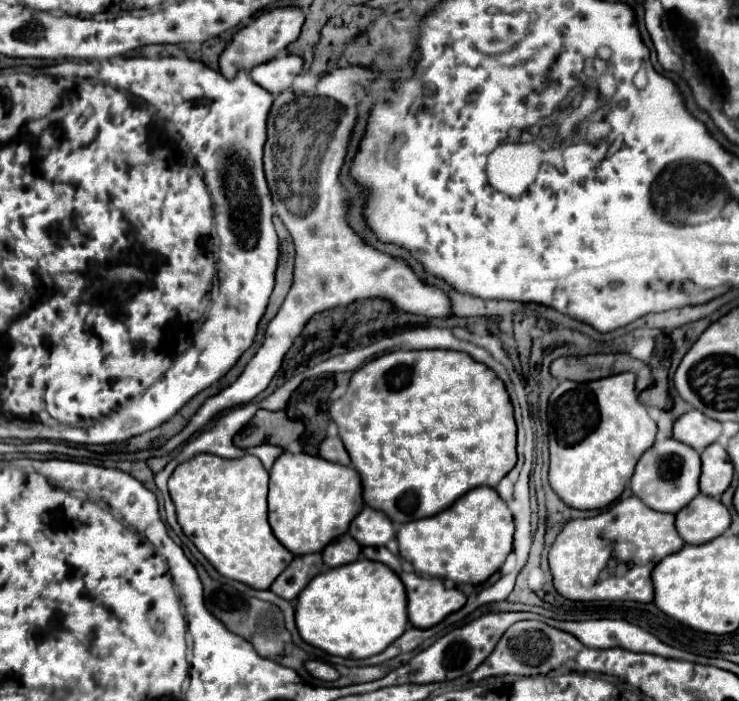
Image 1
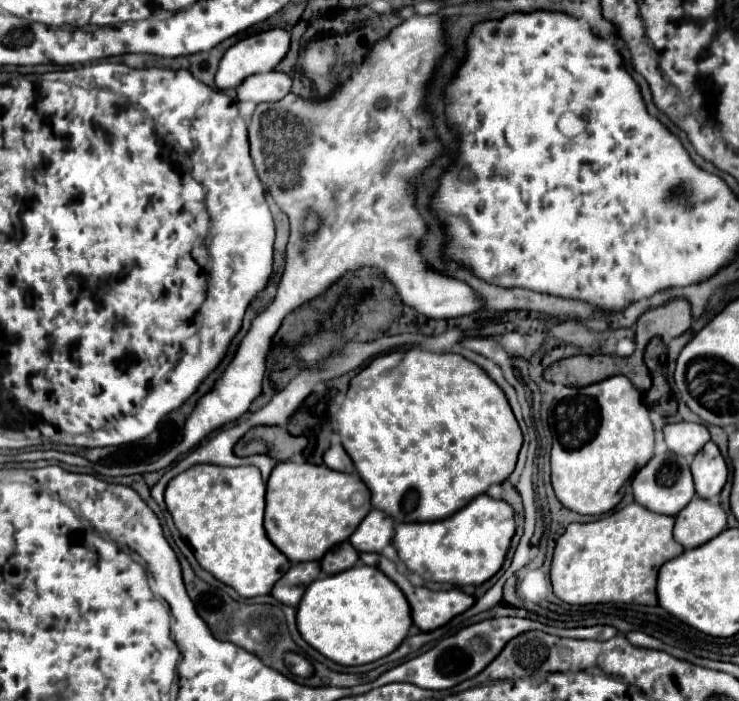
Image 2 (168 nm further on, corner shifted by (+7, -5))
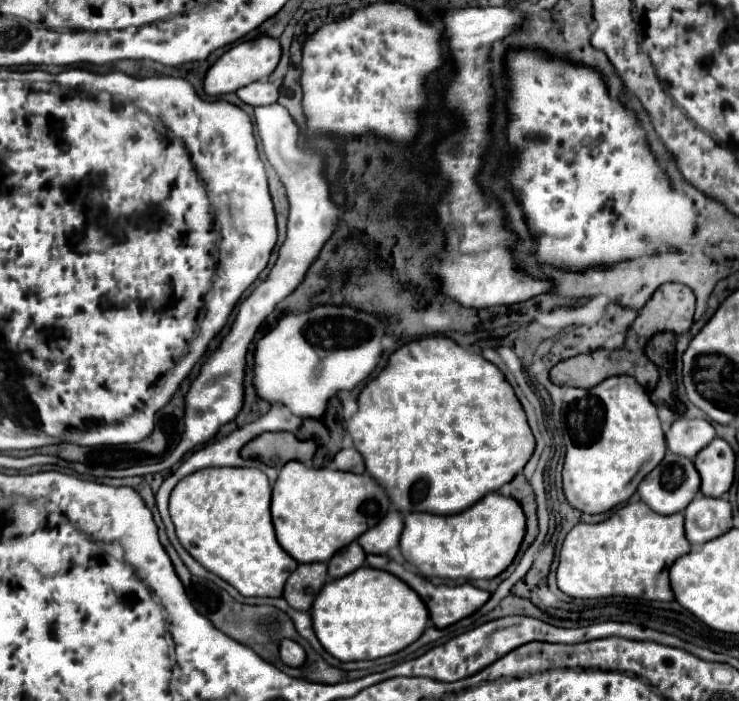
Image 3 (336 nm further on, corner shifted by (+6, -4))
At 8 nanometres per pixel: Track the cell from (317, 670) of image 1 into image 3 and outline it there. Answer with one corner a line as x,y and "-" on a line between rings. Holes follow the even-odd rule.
282,639
280,641
280,659
288,667
300,667
306,661
306,653
296,641

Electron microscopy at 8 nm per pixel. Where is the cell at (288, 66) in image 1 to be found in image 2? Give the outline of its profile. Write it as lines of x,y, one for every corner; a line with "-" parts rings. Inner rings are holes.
265,72
265,74
253,74
243,80
239,86
239,102
275,102
281,100
291,90
291,76
285,72

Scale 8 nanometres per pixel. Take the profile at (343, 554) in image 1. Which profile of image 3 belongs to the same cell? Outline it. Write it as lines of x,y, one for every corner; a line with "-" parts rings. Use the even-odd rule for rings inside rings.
354,541
350,543
348,547
344,547
342,551
338,551
334,555
334,559
328,561
328,573
332,579
338,579
338,577
344,577
352,571
356,571
358,567
364,565
364,559
366,559
366,553
362,551
362,547

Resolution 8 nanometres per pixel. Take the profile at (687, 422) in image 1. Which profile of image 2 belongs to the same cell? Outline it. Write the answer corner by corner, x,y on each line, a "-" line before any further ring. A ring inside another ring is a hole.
695,422
667,424
663,428
663,434
667,448
679,456
693,456
709,442
709,430
703,424

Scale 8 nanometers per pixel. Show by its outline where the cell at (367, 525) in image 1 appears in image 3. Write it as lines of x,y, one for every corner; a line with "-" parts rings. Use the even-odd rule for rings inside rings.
390,511
384,515
384,519
378,523
378,527
372,527
364,535
360,535
358,543
362,545
362,549
366,553
386,555
392,547
398,547
402,527
404,527
404,519
400,517
400,513

